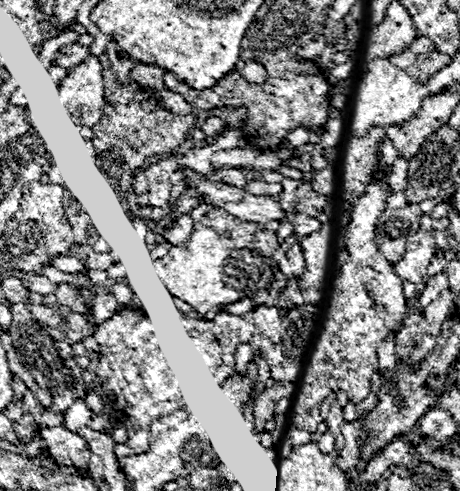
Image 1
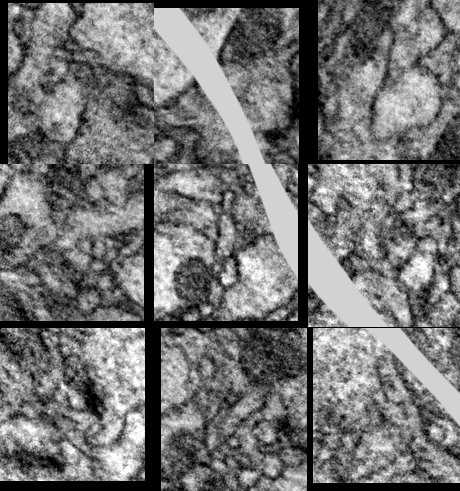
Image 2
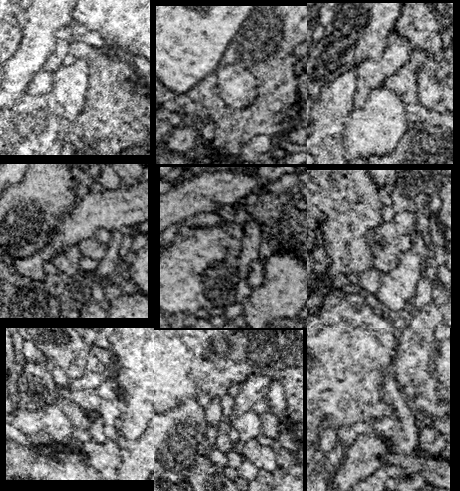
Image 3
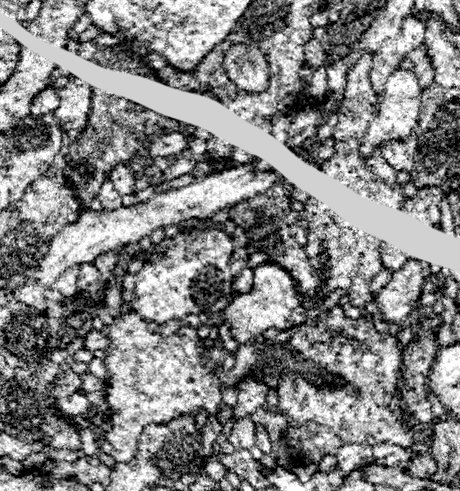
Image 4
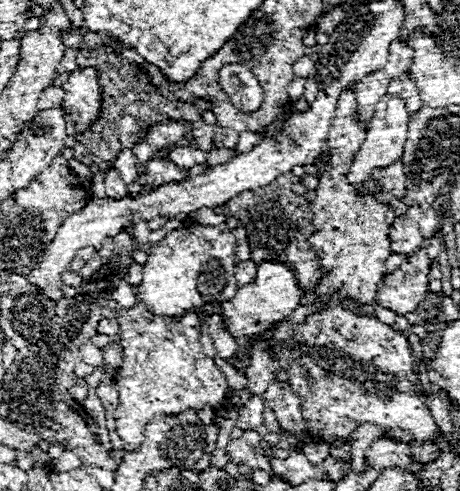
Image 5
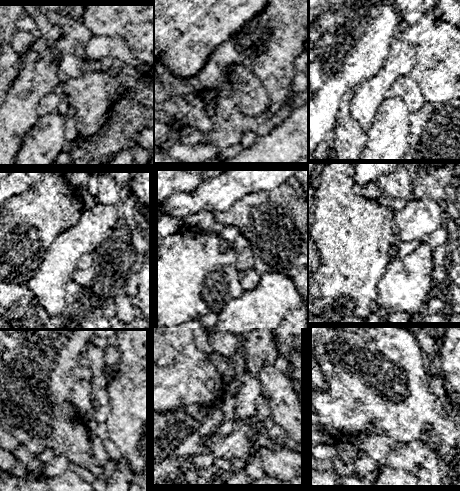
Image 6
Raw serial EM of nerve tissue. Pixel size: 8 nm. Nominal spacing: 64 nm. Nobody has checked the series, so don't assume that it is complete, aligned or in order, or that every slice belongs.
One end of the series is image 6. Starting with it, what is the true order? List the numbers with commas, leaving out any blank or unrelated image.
6, 5, 4, 3, 2, 1

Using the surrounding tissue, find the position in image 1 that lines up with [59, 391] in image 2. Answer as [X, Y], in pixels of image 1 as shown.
[79, 401]

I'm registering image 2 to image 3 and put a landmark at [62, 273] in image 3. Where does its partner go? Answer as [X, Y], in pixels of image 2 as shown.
[47, 284]

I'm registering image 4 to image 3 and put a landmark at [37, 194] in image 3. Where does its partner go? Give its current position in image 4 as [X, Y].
[37, 215]

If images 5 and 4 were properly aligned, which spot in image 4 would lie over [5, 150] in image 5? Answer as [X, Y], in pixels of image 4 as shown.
[1, 157]

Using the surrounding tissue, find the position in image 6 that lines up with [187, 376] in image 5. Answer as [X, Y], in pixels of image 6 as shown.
[181, 369]

